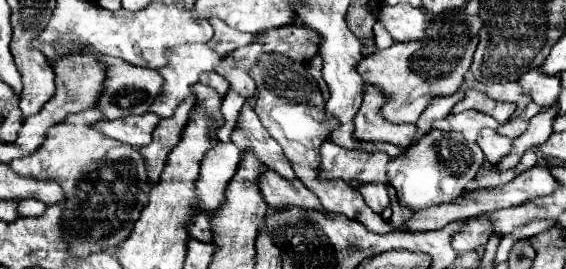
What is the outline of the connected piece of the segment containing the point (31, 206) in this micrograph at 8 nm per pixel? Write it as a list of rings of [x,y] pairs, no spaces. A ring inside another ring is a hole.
[[[22,200],[18,204],[20,216],[42,216],[44,210],[46,210],[46,204],[42,204],[40,200]]]

